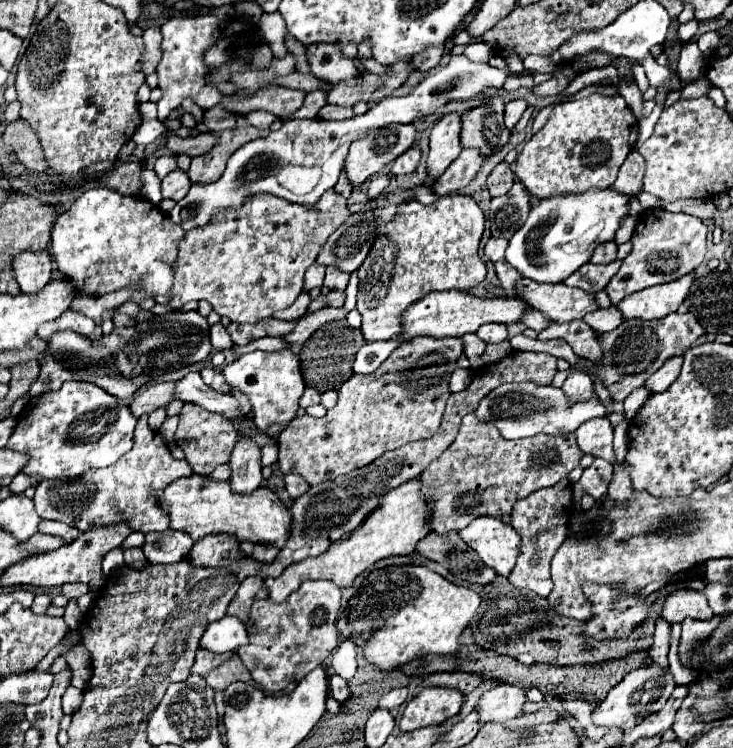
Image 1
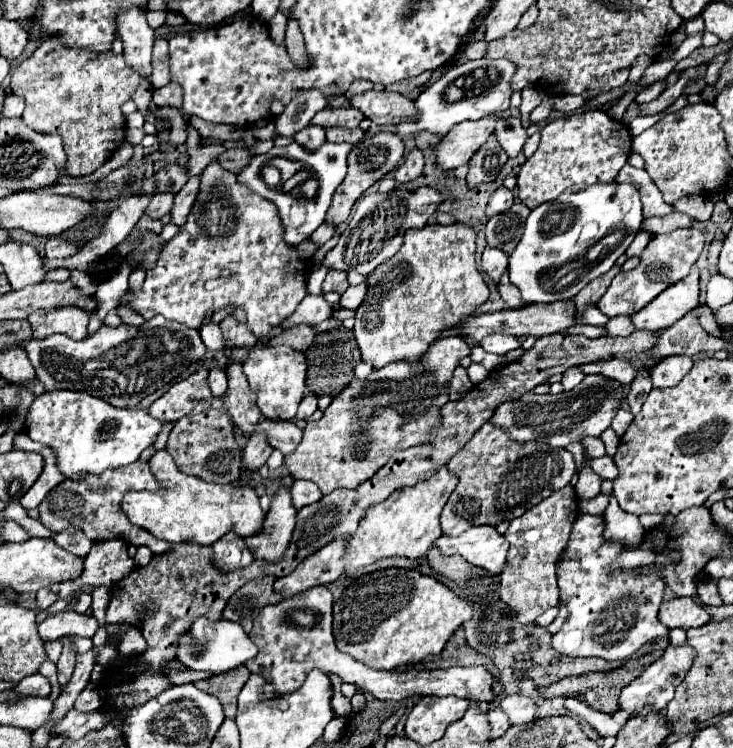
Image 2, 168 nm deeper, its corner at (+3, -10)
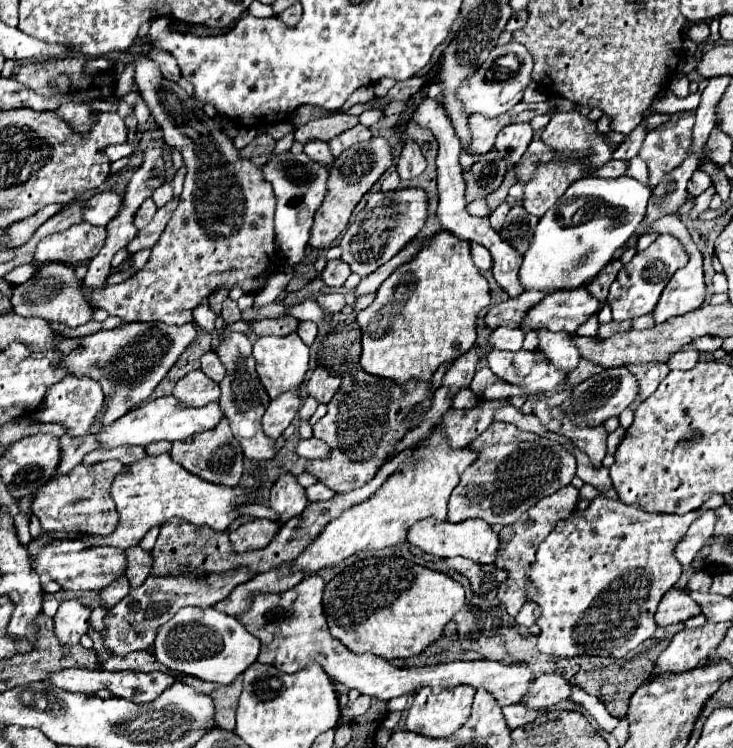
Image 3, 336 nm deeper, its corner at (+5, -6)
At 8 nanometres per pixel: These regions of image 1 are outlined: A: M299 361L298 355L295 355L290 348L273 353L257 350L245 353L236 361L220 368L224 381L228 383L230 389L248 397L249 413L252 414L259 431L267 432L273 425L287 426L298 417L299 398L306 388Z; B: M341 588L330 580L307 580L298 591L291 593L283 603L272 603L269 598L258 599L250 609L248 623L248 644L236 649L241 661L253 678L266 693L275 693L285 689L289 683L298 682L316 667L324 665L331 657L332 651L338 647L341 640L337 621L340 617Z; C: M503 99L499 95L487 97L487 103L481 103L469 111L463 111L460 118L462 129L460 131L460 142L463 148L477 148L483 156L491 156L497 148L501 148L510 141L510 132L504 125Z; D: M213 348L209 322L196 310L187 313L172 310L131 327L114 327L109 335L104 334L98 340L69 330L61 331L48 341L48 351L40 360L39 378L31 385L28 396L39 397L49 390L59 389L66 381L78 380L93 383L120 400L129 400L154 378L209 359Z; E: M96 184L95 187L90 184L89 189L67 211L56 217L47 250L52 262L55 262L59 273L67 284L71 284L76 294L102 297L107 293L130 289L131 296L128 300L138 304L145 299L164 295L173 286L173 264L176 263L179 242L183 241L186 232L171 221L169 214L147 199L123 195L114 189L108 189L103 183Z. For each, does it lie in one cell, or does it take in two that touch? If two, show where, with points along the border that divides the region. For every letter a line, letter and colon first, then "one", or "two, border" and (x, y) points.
A: one
B: one
C: one
D: one
E: one

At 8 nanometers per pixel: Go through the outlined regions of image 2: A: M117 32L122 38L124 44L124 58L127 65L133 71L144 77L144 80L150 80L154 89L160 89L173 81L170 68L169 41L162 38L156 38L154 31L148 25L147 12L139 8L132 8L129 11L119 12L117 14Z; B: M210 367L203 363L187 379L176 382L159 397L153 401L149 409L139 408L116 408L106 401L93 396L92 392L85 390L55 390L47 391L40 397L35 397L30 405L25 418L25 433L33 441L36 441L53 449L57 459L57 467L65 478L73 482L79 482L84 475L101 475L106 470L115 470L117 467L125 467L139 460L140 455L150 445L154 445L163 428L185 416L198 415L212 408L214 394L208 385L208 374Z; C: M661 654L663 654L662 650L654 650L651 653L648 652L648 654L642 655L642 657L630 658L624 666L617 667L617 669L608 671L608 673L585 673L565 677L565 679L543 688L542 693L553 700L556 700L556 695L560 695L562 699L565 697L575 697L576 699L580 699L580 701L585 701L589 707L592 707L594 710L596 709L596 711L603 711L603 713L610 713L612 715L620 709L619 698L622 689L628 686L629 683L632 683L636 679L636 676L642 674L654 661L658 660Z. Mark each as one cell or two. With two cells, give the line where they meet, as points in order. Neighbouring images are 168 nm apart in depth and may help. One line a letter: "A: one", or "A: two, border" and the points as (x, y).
A: two, border (155, 39), (151, 53), (150, 79)
B: two, border (148, 409), (148, 412), (153, 417), (163, 419), (168, 424)
C: one

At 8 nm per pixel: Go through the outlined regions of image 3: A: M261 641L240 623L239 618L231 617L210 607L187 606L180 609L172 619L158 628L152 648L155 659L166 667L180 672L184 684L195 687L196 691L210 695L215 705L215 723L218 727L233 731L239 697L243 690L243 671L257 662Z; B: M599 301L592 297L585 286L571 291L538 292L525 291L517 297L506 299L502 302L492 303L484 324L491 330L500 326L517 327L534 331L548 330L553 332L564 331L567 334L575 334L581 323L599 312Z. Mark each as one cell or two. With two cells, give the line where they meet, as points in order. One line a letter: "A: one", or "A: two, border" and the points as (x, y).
A: two, border (242, 674), (238, 674), (228, 683), (204, 680), (192, 674), (182, 675)
B: two, border (547, 293), (524, 312), (518, 322), (519, 325)

